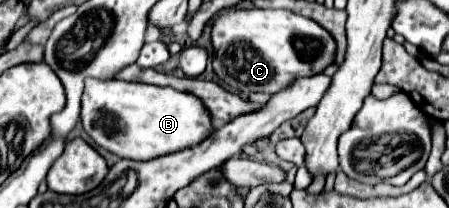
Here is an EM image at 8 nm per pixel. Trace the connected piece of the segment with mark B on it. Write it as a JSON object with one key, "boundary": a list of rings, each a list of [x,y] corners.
{"boundary":[[[86,78],[82,126],[98,146],[130,160],[152,160],[176,150],[198,146],[216,130],[206,106],[194,94],[170,86],[162,88],[124,80],[100,82],[96,78]]]}

